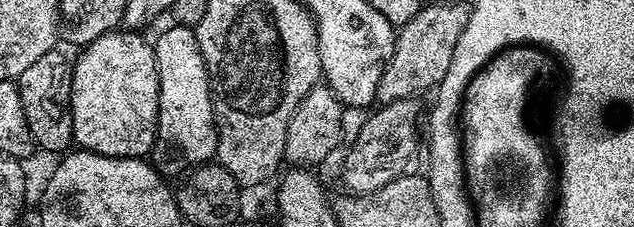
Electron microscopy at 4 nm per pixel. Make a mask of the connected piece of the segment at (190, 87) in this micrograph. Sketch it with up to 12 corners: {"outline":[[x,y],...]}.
{"outline":[[195,30],[154,39],[154,163],[179,176],[215,156],[212,84]]}

